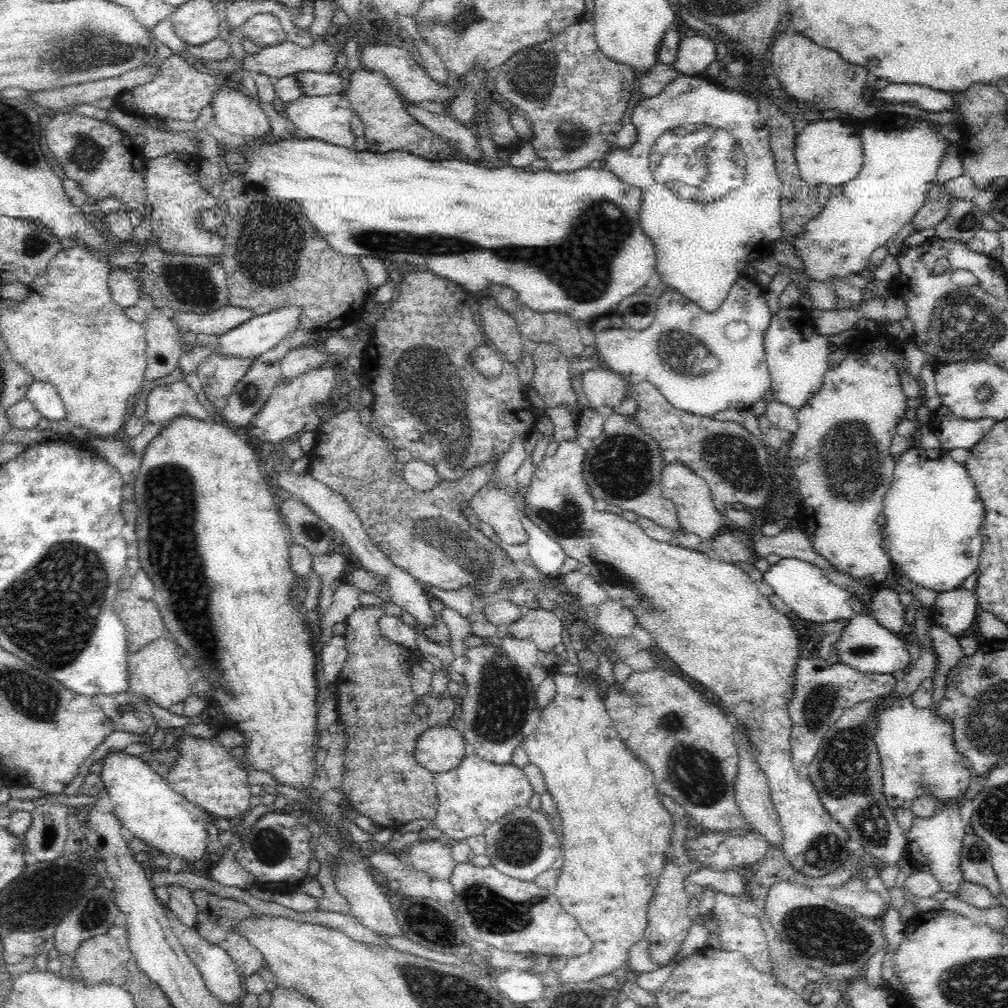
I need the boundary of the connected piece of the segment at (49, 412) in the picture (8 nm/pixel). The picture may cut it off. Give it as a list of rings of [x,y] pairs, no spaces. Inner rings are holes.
[[[34,381],[28,386],[25,398],[35,410],[38,410],[41,417],[47,418],[50,422],[65,419],[65,407],[54,385]]]

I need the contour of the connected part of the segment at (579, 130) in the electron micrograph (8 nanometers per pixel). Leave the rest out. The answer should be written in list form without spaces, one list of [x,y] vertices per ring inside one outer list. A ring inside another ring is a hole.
[[[582,21],[578,23],[571,24],[567,26],[560,34],[555,37],[551,37],[547,41],[536,43],[535,45],[523,48],[519,50],[518,53],[513,54],[510,60],[500,66],[496,70],[493,77],[494,88],[496,92],[500,94],[503,102],[508,104],[511,108],[518,110],[518,112],[524,112],[524,118],[527,118],[532,122],[532,132],[533,135],[528,142],[534,147],[534,152],[537,158],[543,158],[549,164],[549,169],[555,173],[572,172],[584,167],[590,166],[592,160],[604,161],[606,155],[608,155],[613,146],[612,136],[616,131],[616,128],[627,119],[629,115],[630,107],[632,103],[630,102],[630,96],[632,96],[632,91],[635,90],[636,82],[638,81],[637,74],[632,67],[622,65],[612,59],[608,58],[598,46],[595,41],[594,34],[594,23],[593,21]]]

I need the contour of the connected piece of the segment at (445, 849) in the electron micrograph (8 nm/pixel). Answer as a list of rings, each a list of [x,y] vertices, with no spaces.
[[[446,839],[418,842],[407,851],[411,867],[430,874],[432,878],[452,878],[452,871],[457,862],[450,855],[450,843]]]

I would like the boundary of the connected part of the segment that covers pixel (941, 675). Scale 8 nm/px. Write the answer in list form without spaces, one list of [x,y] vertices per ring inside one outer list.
[[[931,623],[928,635],[931,638],[931,645],[934,647],[936,659],[938,659],[938,668],[936,674],[932,676],[934,681],[934,692],[932,692],[932,704],[930,709],[936,713],[937,704],[944,696],[945,684],[947,682],[948,671],[960,662],[966,655],[958,643],[958,639],[948,634],[944,629]]]

